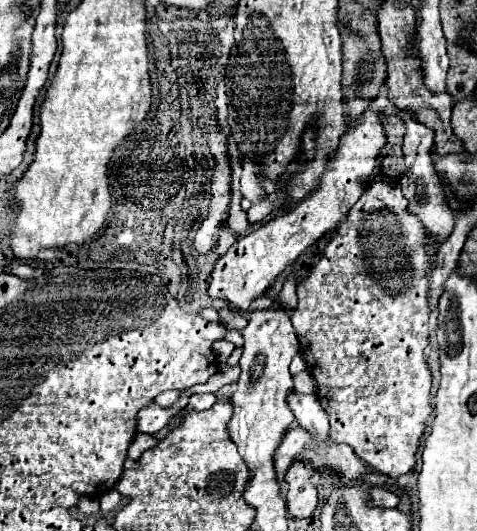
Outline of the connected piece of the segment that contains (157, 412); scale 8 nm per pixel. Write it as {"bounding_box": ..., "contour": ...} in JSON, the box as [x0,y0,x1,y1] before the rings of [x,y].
{"bounding_box":[137,392,193,434],"contour":[[[183,392],[183,394],[179,396],[179,400],[177,400],[175,404],[171,404],[171,406],[167,406],[167,408],[161,408],[161,406],[155,404],[155,402],[151,402],[149,406],[145,406],[145,408],[139,412],[139,416],[137,416],[139,432],[143,432],[143,434],[155,434],[155,432],[159,432],[161,428],[165,428],[167,422],[169,422],[179,410],[183,410],[183,408],[187,406],[187,402],[189,402],[191,396],[193,396],[193,392]]]}

